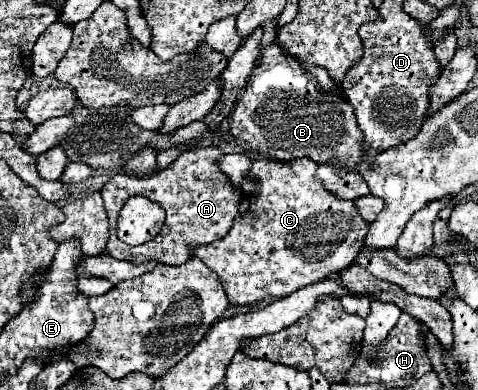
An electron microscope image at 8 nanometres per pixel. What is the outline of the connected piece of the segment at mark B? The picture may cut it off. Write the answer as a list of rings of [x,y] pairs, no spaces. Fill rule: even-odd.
[[[277,44],[267,46],[259,66],[253,68],[245,92],[231,114],[229,132],[239,146],[283,162],[305,156],[323,164],[335,158],[341,160],[335,166],[355,170],[365,156],[363,134],[359,132],[351,104],[345,98],[331,100],[331,96],[317,92],[315,80],[307,76],[295,58],[285,56]]]

